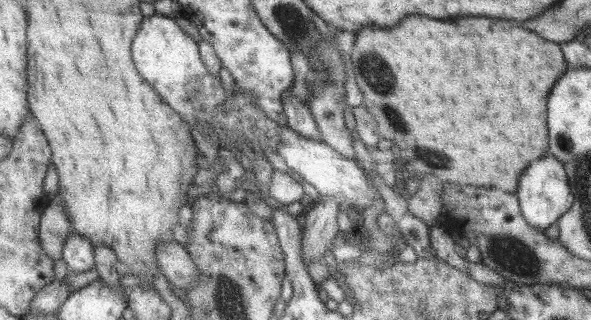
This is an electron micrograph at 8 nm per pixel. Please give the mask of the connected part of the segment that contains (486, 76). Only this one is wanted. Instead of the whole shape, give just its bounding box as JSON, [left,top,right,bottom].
[352,16,568,194]

